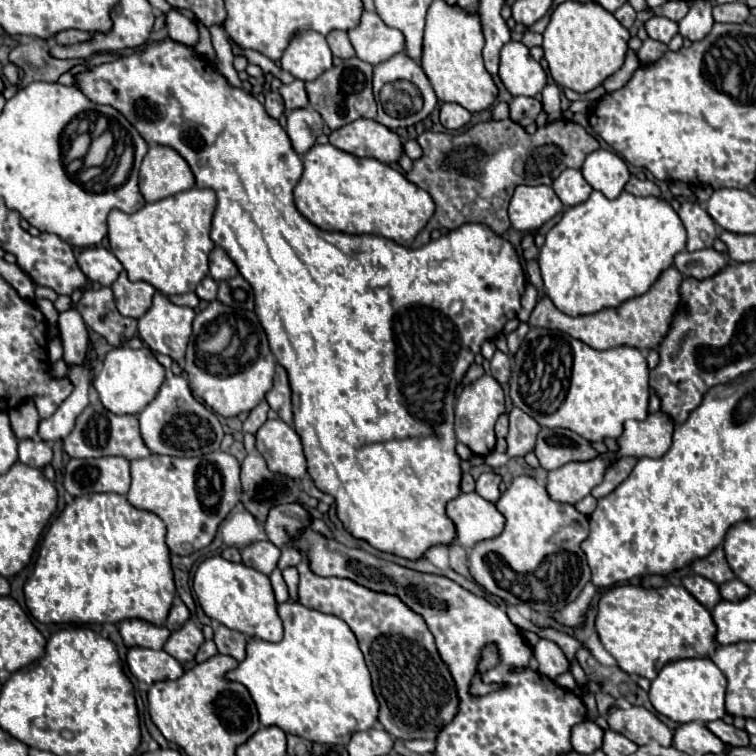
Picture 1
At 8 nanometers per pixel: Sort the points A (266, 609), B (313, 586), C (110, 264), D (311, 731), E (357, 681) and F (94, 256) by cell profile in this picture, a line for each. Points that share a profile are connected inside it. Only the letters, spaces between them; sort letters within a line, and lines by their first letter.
A
B
C F
D E

